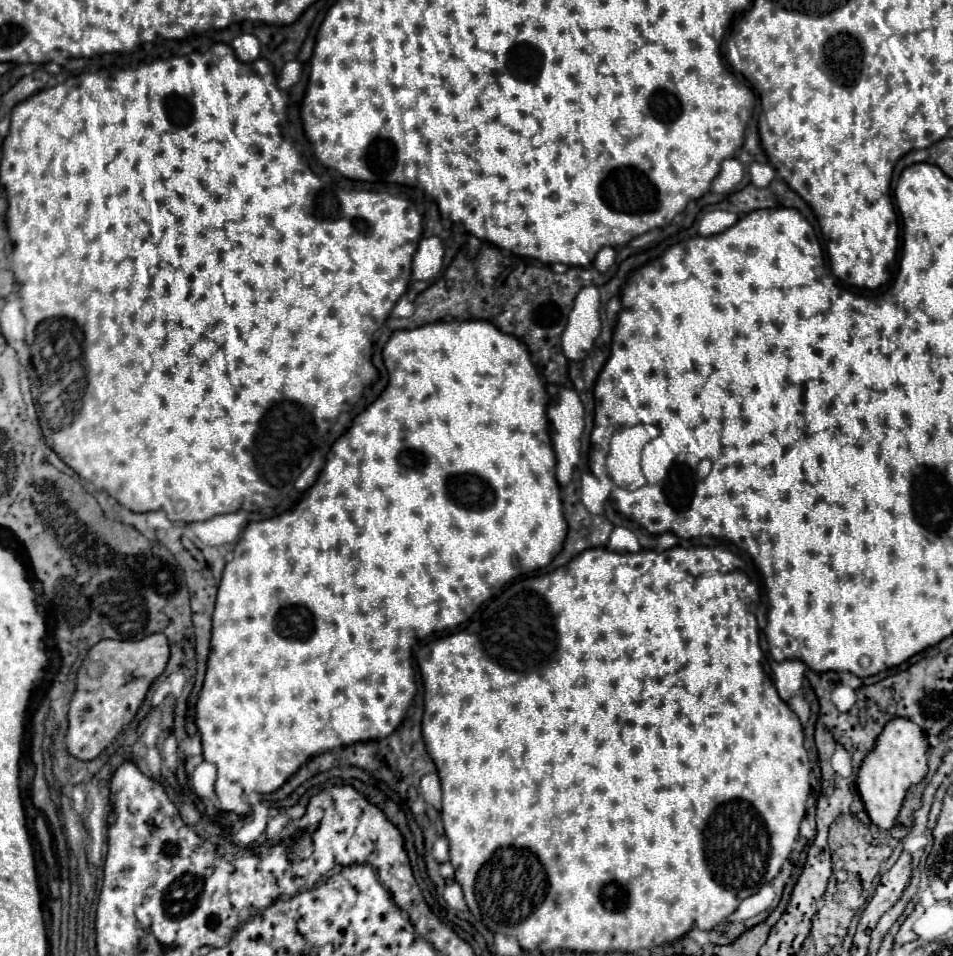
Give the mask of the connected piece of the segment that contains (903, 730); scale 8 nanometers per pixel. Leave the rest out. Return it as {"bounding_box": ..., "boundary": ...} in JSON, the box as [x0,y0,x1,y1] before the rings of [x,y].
{"bounding_box":[856,718,928,830],"boundary":[[[892,718],[884,730],[878,734],[874,748],[866,754],[866,758],[860,764],[858,778],[856,778],[856,788],[858,794],[864,802],[864,810],[868,812],[870,820],[874,826],[888,830],[894,826],[894,820],[900,812],[902,800],[906,796],[906,790],[912,784],[918,784],[926,772],[928,772],[928,740],[914,724],[912,720],[906,718]]]}

